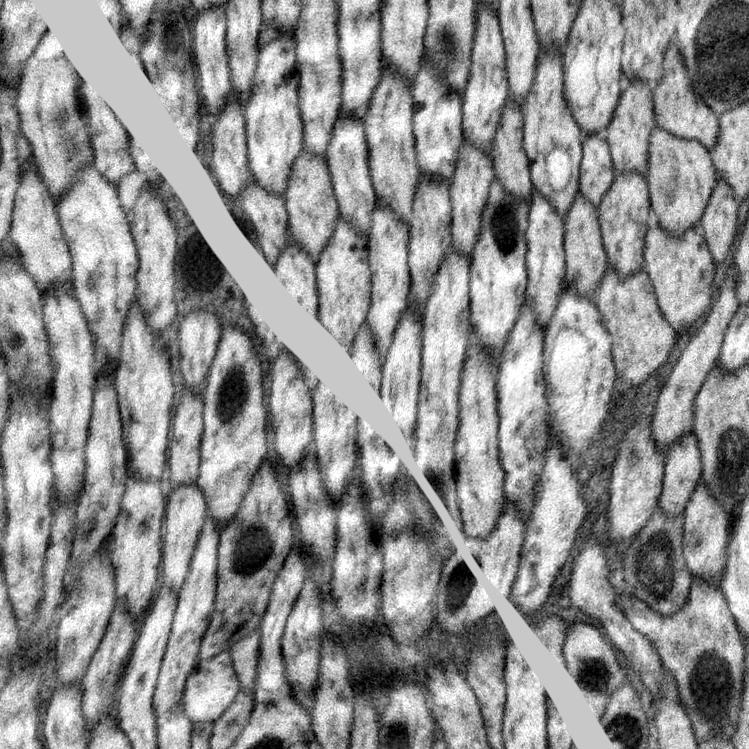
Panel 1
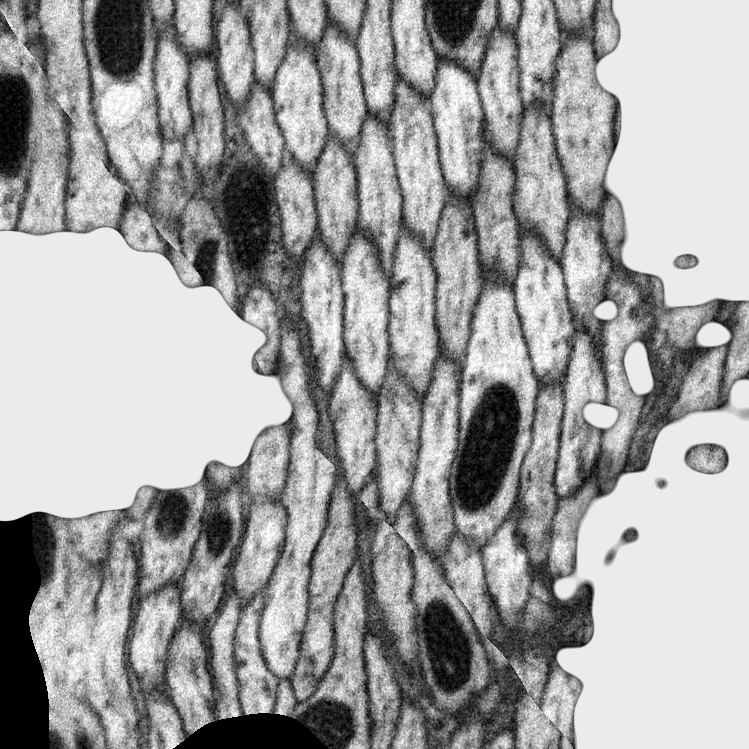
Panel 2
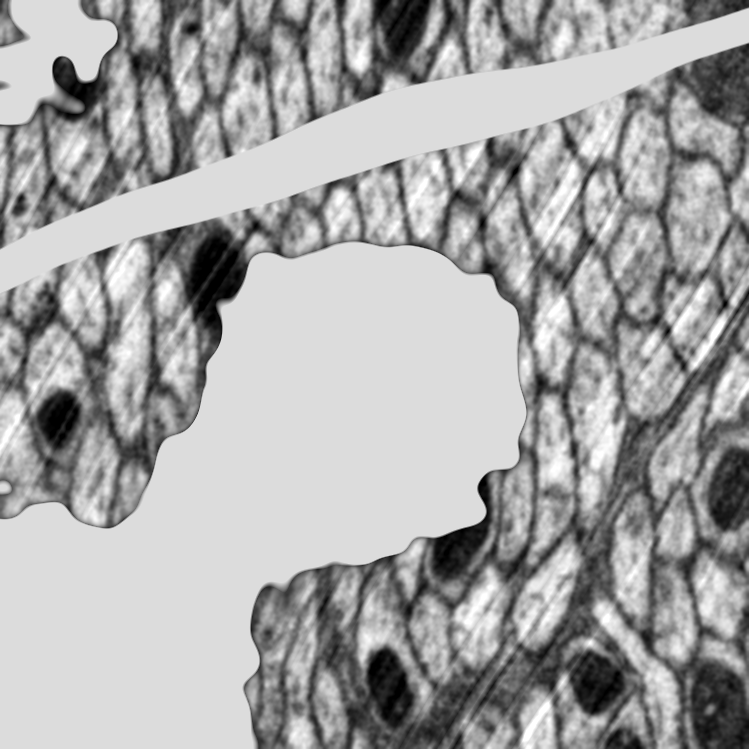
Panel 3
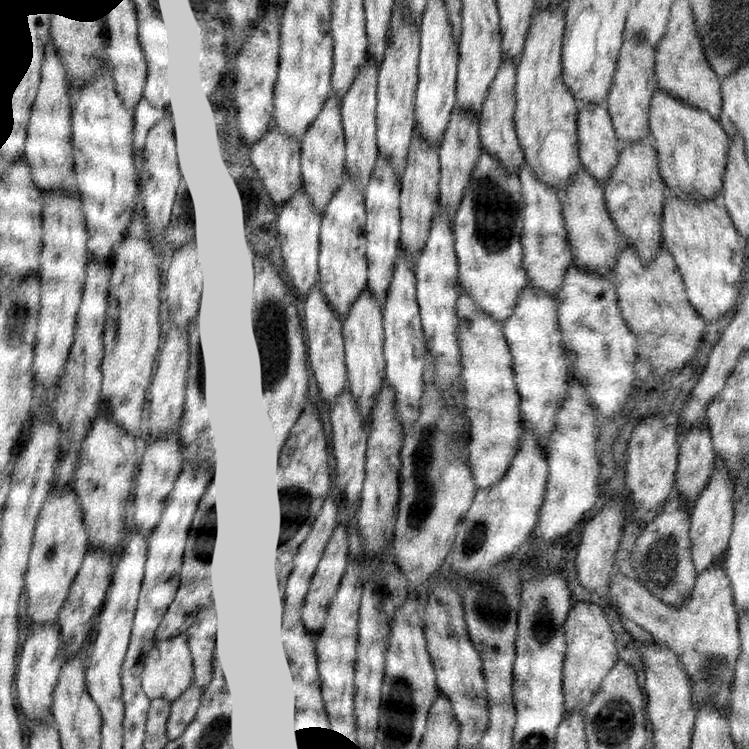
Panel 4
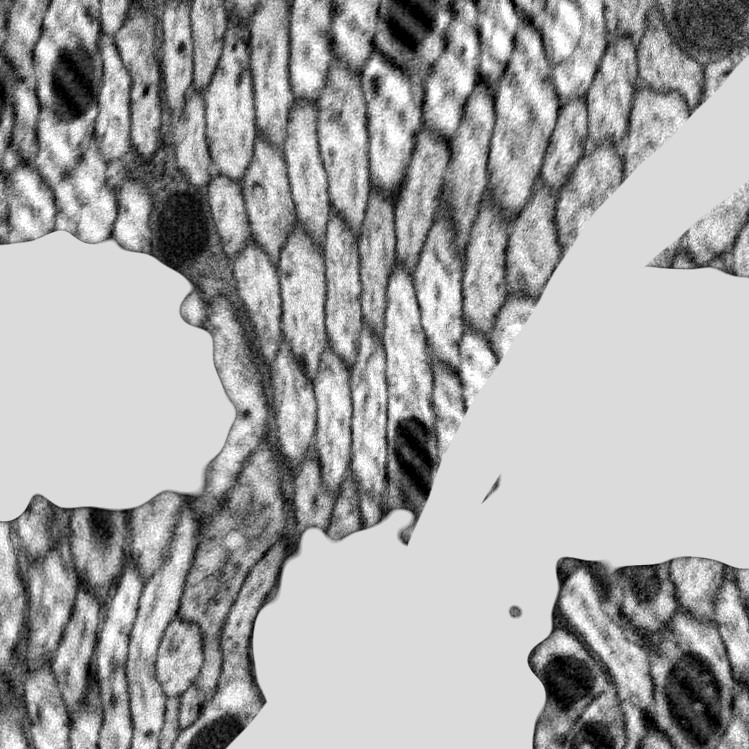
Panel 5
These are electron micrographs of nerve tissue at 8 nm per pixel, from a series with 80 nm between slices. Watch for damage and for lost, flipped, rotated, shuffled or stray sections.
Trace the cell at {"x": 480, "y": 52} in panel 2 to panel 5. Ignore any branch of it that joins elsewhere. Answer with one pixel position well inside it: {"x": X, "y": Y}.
{"x": 417, "y": 16}

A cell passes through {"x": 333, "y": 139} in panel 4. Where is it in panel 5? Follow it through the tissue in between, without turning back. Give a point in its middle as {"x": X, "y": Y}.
{"x": 272, "y": 207}

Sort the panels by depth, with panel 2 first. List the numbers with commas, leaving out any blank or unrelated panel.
2, 3, 5, 1, 4

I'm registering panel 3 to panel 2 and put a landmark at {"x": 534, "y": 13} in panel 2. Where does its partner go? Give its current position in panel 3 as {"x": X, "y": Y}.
{"x": 482, "y": 46}

